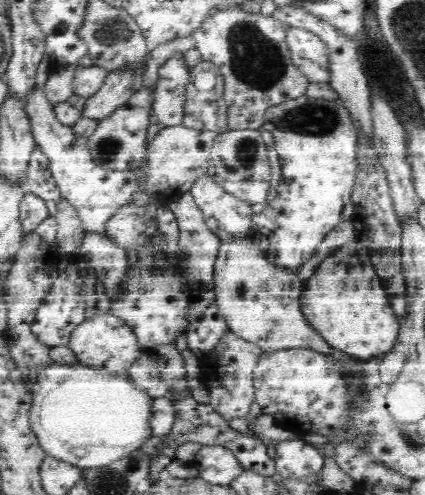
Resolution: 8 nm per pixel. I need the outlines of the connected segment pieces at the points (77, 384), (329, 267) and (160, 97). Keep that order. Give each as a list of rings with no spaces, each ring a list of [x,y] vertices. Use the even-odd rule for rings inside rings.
[[[51,364],[36,373],[33,405],[30,411],[31,429],[37,435],[46,454],[85,469],[100,469],[120,461],[140,449],[153,435],[150,417],[153,416],[153,397],[140,386],[122,376],[104,374],[104,370],[84,364]]]
[[[350,242],[334,250],[334,254],[320,264],[318,272],[306,282],[301,304],[305,317],[318,326],[318,332],[332,346],[369,360],[394,348],[400,332],[400,316],[392,310],[392,300],[382,286],[383,278],[370,264],[366,248],[362,244],[358,246],[360,256],[354,256],[354,242]]]
[[[180,54],[170,57],[160,68],[155,86],[153,112],[164,127],[183,124],[189,72]]]

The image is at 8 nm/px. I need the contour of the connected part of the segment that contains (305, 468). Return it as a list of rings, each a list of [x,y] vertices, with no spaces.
[[[295,437],[280,440],[275,445],[275,467],[283,476],[306,476],[324,466],[325,455],[318,446]]]

